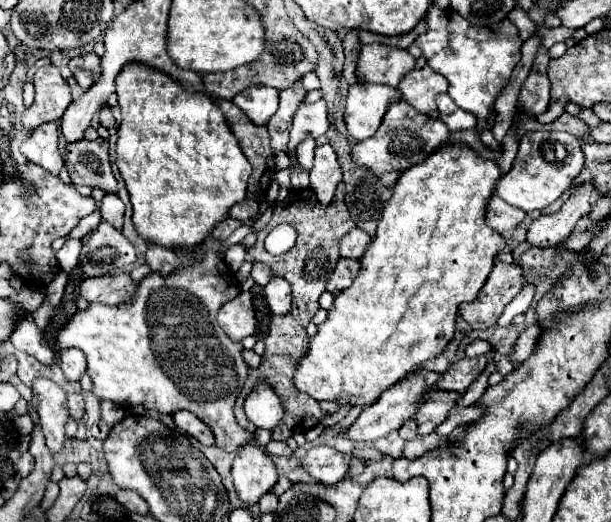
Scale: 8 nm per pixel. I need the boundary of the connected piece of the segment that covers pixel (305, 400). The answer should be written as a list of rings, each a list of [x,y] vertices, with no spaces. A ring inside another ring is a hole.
[[[341,183],[339,187],[341,191],[335,193],[335,199],[331,205],[321,205],[317,201],[317,195],[311,189],[291,189],[289,195],[279,201],[273,209],[273,217],[267,223],[265,229],[261,229],[257,233],[257,243],[255,247],[247,249],[247,253],[255,259],[261,261],[265,265],[271,267],[273,275],[283,277],[285,281],[289,281],[291,289],[293,289],[293,309],[289,315],[285,317],[273,317],[271,325],[269,325],[269,335],[263,339],[265,341],[265,353],[263,353],[263,361],[261,367],[249,371],[249,381],[243,389],[243,393],[239,397],[247,397],[255,385],[259,383],[267,383],[269,387],[275,389],[275,393],[281,399],[283,405],[283,419],[281,423],[273,429],[273,439],[277,441],[287,441],[289,437],[295,435],[295,431],[305,433],[309,427],[321,423],[327,415],[319,409],[319,403],[315,399],[311,399],[309,395],[301,393],[295,389],[293,385],[293,373],[295,373],[295,363],[301,363],[301,357],[307,351],[307,343],[309,343],[309,335],[307,335],[307,325],[311,321],[311,317],[315,315],[315,311],[319,309],[319,295],[325,291],[327,279],[333,273],[337,261],[339,261],[339,241],[345,233],[349,233],[355,223],[345,207],[345,185]],[[279,223],[287,223],[293,225],[297,231],[297,243],[291,251],[283,253],[283,255],[271,255],[267,253],[267,249],[263,247],[265,237],[269,235],[269,231],[273,227],[277,227]],[[281,347],[287,349],[281,355]]]

